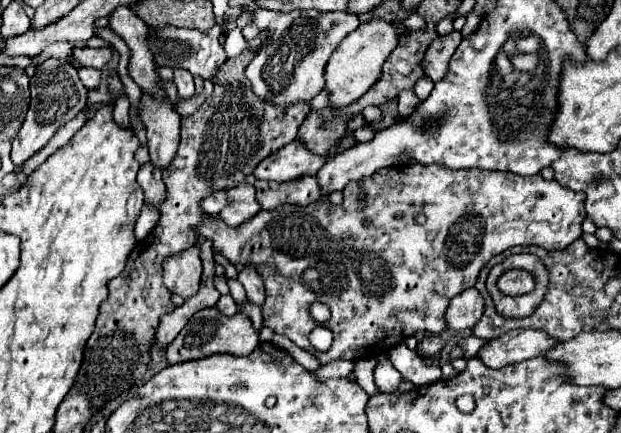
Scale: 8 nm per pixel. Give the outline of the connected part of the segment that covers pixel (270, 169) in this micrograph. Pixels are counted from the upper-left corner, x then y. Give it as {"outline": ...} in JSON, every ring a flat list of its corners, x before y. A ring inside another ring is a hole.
{"outline":[[295,140,285,148,277,150,273,156,267,156,261,164,257,164,253,176,257,180,291,182,301,176,315,174,327,160,327,156,313,156,300,140]]}

